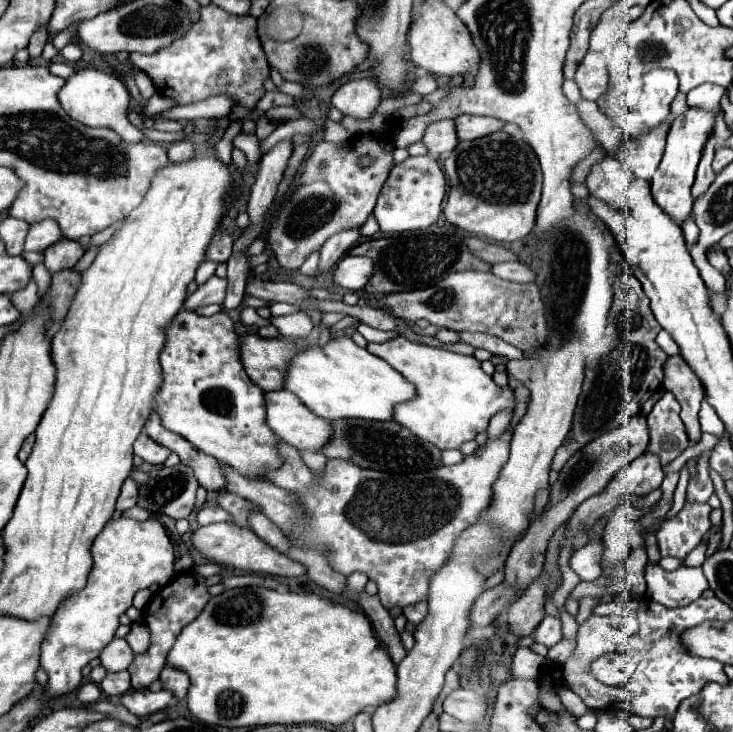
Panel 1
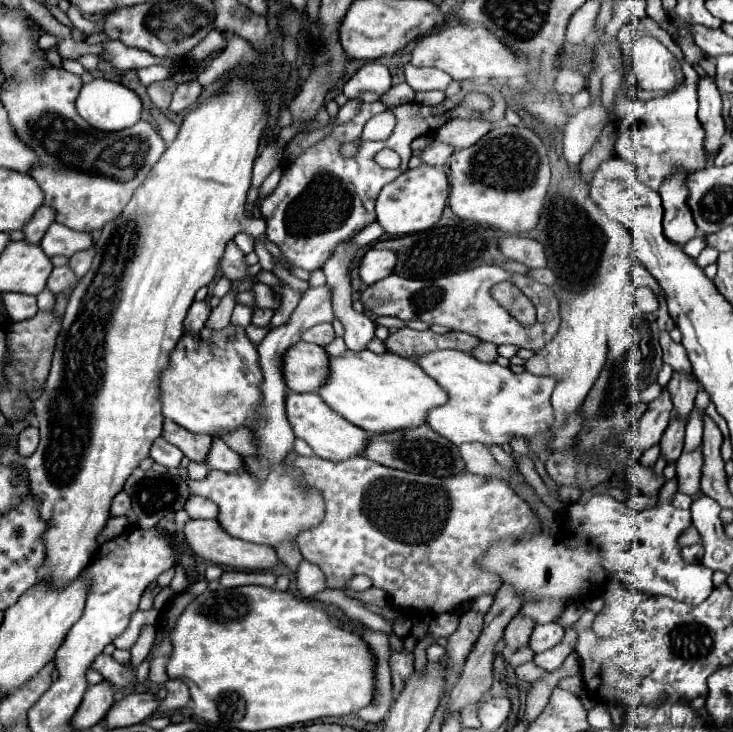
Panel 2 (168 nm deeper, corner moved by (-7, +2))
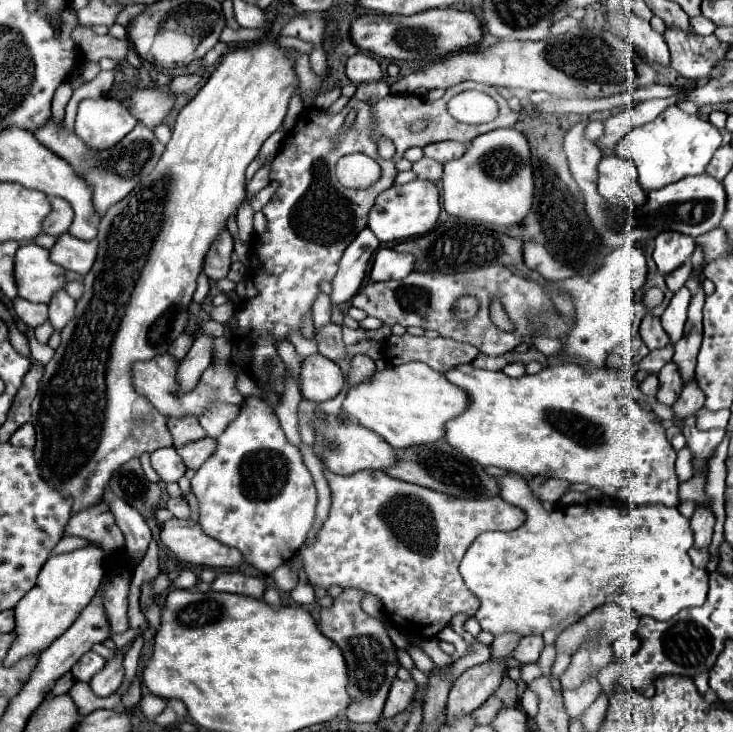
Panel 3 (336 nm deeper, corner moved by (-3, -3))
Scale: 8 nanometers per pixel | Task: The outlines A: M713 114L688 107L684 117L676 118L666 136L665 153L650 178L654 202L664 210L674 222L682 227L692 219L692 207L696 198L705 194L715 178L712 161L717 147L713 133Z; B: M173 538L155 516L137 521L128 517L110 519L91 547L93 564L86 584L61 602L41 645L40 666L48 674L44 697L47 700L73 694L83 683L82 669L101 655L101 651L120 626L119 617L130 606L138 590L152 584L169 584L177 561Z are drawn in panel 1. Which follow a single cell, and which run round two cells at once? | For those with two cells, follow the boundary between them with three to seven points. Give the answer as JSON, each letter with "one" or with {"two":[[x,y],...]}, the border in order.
{"A":{"two":[[711,132],[705,140],[694,173],[691,187],[691,195],[694,199]]},"B":"one"}

